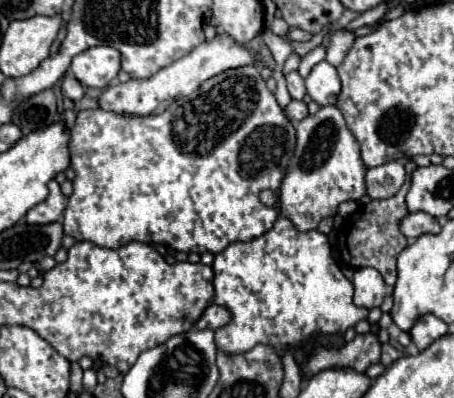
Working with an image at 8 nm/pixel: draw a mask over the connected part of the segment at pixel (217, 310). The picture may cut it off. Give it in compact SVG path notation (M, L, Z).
M211 303L205 309L203 317L199 319L197 329L213 329L213 331L217 331L217 329L225 327L227 323L231 323L231 319L233 319L233 315L231 315L231 311L227 307L221 307L221 305Z

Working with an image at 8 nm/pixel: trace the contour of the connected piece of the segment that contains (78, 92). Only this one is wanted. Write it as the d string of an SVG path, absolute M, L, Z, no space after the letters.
M65 75L63 81L61 81L61 93L63 93L63 97L77 101L77 99L83 97L83 87L73 75Z

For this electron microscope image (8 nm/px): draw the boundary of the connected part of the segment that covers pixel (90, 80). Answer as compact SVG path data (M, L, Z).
M91 47L75 55L71 61L71 73L87 87L105 89L115 81L121 69L121 53L115 47Z

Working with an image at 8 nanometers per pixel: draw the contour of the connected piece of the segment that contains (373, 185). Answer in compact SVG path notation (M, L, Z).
M389 161L385 165L367 169L365 183L367 183L367 195L371 199L387 199L393 197L401 185L405 183L405 167L401 161Z

